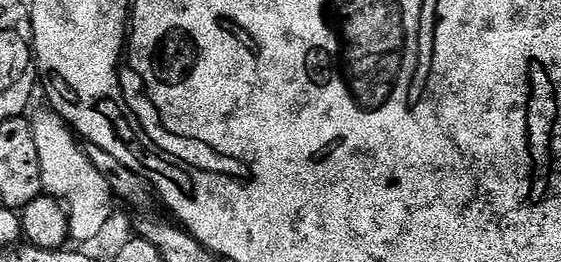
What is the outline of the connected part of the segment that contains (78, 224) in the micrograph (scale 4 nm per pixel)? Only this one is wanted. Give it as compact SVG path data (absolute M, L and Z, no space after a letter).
M43 107L30 120L34 131L34 144L38 150L38 163L42 175L42 190L47 196L56 198L68 211L68 236L73 242L94 239L114 212L114 198L110 183L90 163L84 153L84 145L78 140L71 125L51 107Z

